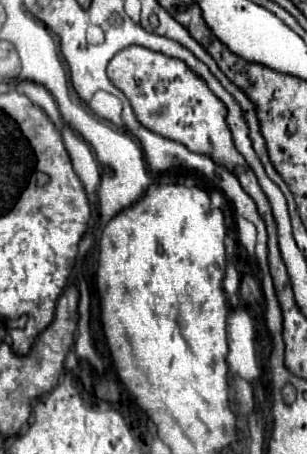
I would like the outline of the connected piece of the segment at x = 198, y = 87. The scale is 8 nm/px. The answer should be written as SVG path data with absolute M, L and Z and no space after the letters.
M133 45L133 47L127 47L127 49L119 51L109 61L107 75L125 93L125 97L129 99L137 119L141 119L141 123L145 123L145 127L149 127L151 131L157 131L159 135L165 135L167 139L183 143L191 151L205 153L205 155L213 157L213 161L217 165L225 165L225 167L229 167L229 171L233 171L237 175L241 187L257 203L257 211L259 211L259 215L263 217L263 221L267 225L267 233L269 233L269 269L271 269L271 277L273 277L273 283L275 283L275 291L281 293L285 289L287 281L289 281L289 275L287 275L287 267L285 267L285 263L281 259L281 253L279 253L277 229L275 229L275 219L273 219L273 213L271 213L271 205L269 205L263 189L259 187L255 173L245 163L243 155L235 149L231 129L227 125L227 107L225 107L225 103L221 99L217 99L217 95L213 95L213 91L209 91L207 83L197 73L193 73L181 59L151 51L147 47Z

